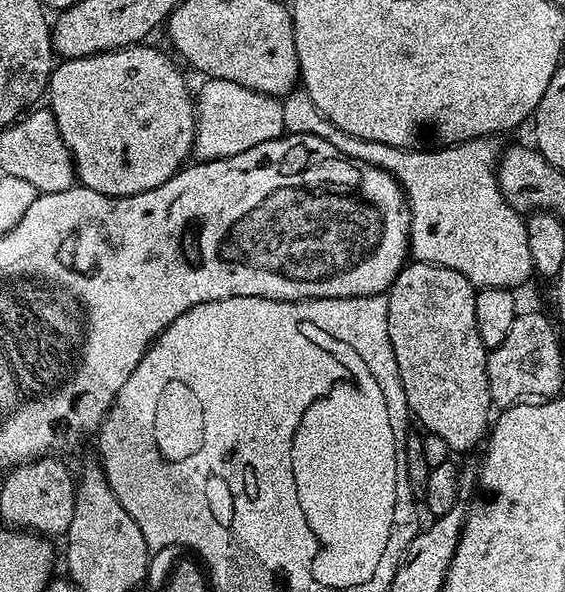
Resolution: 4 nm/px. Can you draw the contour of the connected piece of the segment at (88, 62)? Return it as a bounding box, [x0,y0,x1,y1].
[45,43,195,197]

